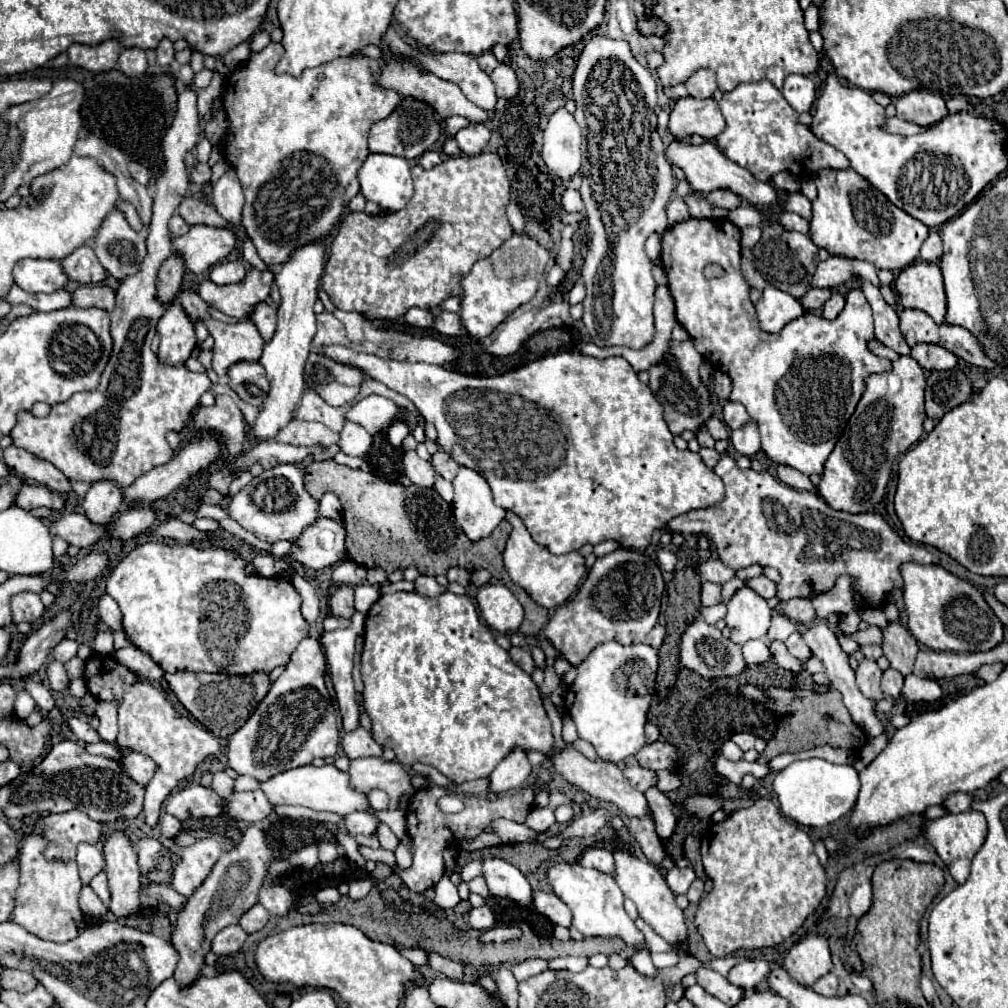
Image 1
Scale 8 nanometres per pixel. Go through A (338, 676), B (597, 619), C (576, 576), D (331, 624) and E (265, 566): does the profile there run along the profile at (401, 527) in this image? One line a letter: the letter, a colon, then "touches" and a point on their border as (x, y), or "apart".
A: apart
B: touches (547, 622)
C: touches (509, 574)
D: apart
E: apart

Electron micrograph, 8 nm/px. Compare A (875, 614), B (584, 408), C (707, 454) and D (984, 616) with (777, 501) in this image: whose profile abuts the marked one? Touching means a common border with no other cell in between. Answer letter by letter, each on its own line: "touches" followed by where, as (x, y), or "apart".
A: touches (871, 606)
B: touches (701, 508)
C: touches (718, 461)
D: touches (913, 561)

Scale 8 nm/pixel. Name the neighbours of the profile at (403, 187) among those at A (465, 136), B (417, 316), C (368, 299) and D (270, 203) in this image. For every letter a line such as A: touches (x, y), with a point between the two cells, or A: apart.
A: apart
B: apart
C: touches (409, 198)
D: touches (357, 172)

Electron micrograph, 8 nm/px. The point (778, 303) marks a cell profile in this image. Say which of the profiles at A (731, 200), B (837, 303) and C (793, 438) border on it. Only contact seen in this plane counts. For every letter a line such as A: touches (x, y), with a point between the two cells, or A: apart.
A: apart
B: apart
C: touches (781, 328)

